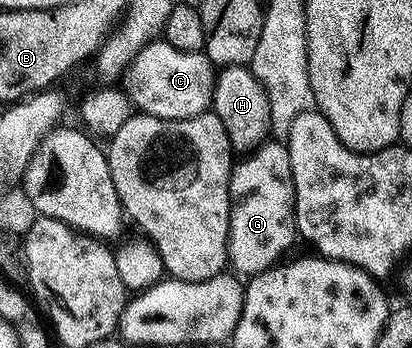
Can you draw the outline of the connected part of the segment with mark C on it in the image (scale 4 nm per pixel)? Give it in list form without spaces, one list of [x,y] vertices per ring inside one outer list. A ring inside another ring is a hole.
[[[163,40],[148,42],[123,75],[123,90],[140,113],[163,120],[183,120],[206,113],[213,105],[215,67],[204,53],[179,52]]]

